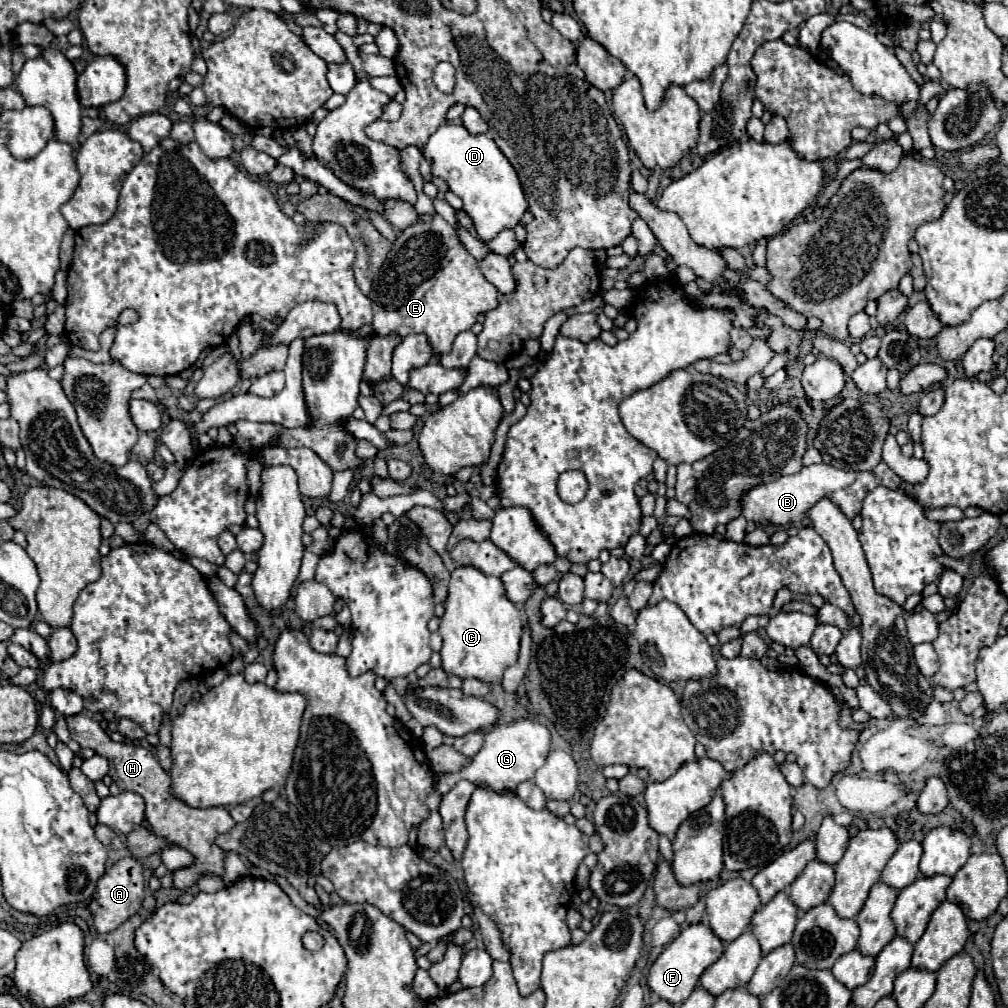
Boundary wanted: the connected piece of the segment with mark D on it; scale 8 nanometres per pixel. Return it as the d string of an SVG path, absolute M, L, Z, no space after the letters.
M442 124L430 136L424 156L430 156L432 174L440 176L450 192L462 198L464 212L472 218L474 228L484 242L490 242L500 230L516 226L526 212L528 202L518 174L488 134L472 134L462 124Z

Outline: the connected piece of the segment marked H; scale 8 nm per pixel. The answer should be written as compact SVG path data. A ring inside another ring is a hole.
M82 714L70 716L70 718L66 718L66 722L68 722L70 738L76 740L80 744L80 748L90 748L90 750L94 750L94 754L100 754L108 760L108 766L110 766L108 774L112 776L112 780L118 784L120 790L132 790L144 798L146 818L148 818L154 834L168 838L176 846L186 848L188 852L192 852L196 856L196 864L192 868L182 868L182 870L174 872L174 888L186 890L188 886L192 886L198 880L198 876L202 872L212 872L212 874L222 876L224 850L220 850L214 844L214 836L228 832L236 826L234 818L228 814L226 808L192 808L192 806L188 806L180 798L172 796L170 774L162 770L162 766L158 764L158 760L154 758L154 754L148 748L112 742L110 736L100 728L100 724L96 720L82 716Z

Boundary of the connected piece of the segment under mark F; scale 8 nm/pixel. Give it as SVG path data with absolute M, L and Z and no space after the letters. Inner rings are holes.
M698 922L686 926L676 940L672 940L670 946L664 948L664 952L656 958L656 962L650 968L648 986L652 992L656 992L660 998L668 1000L672 1006L680 1006L690 992L696 988L702 972L714 964L724 952L724 942L710 930L710 926Z

